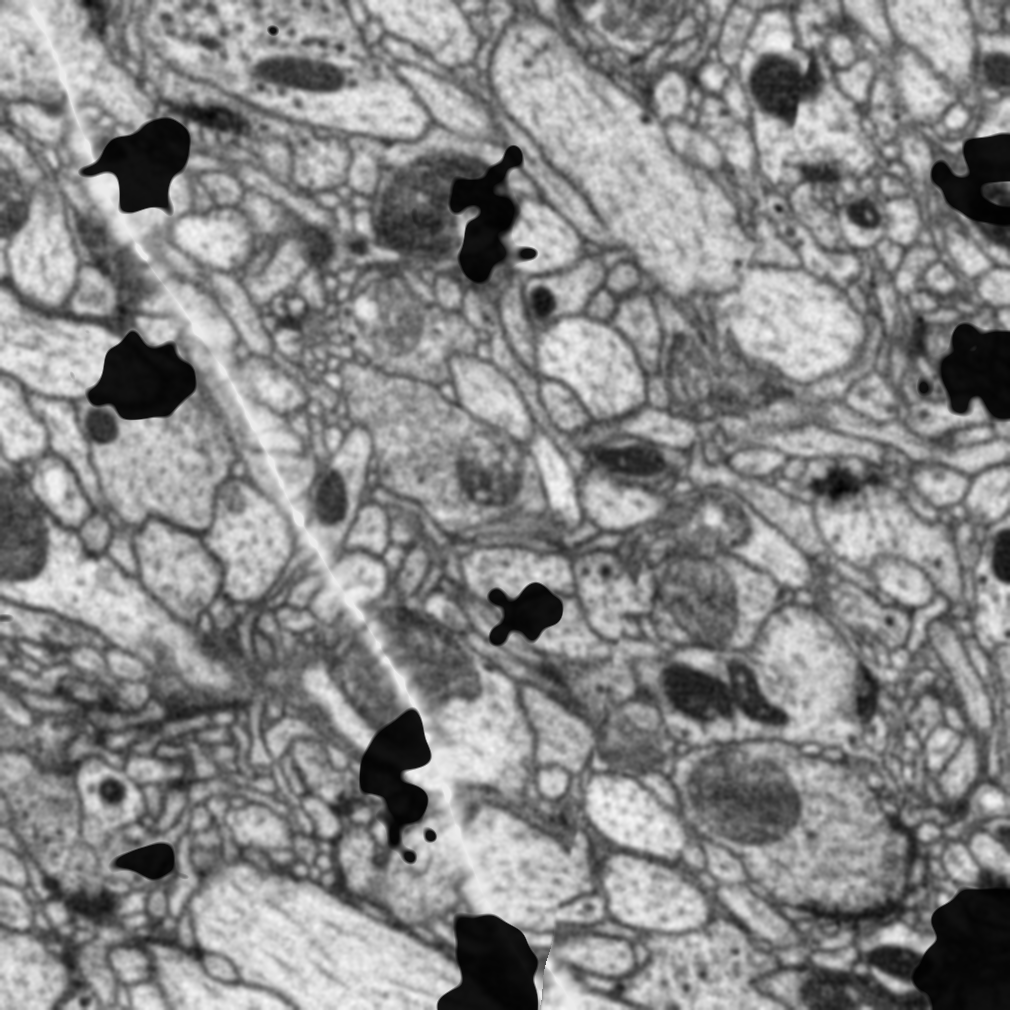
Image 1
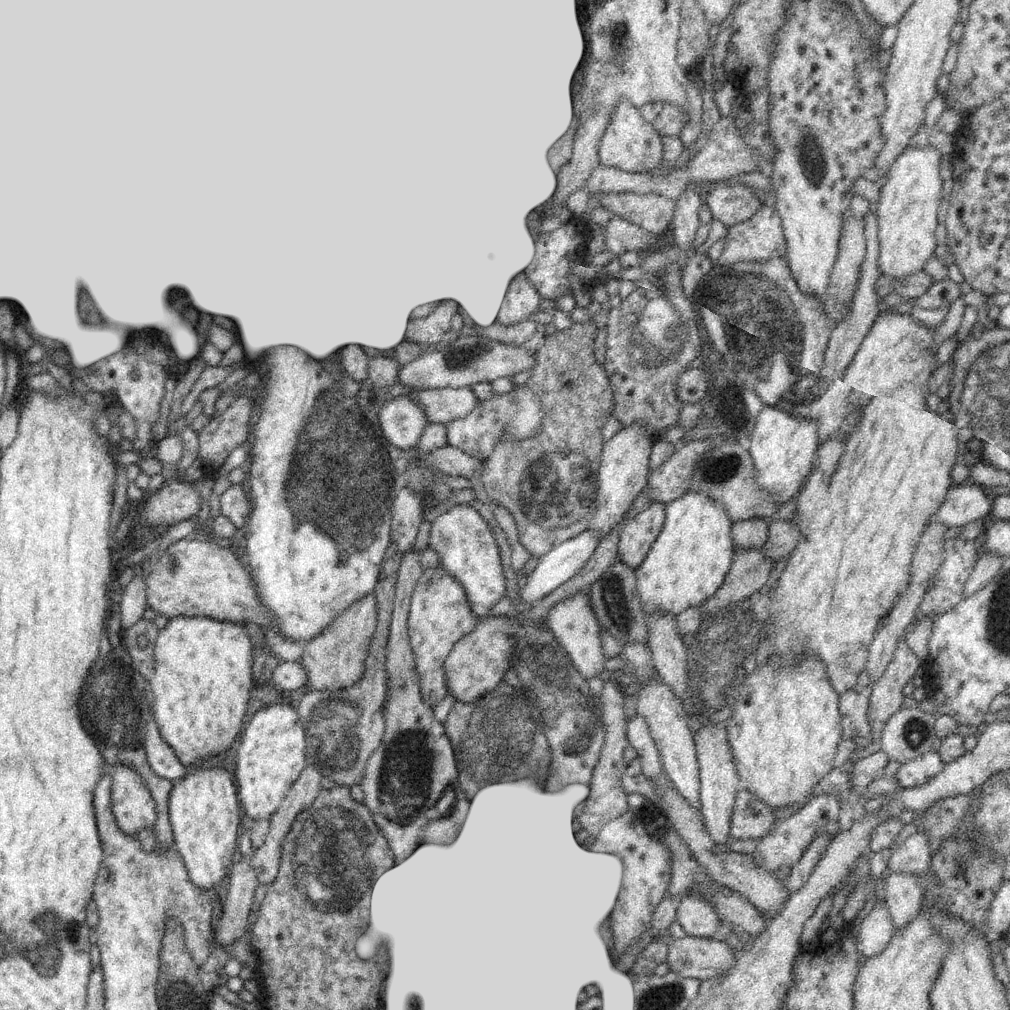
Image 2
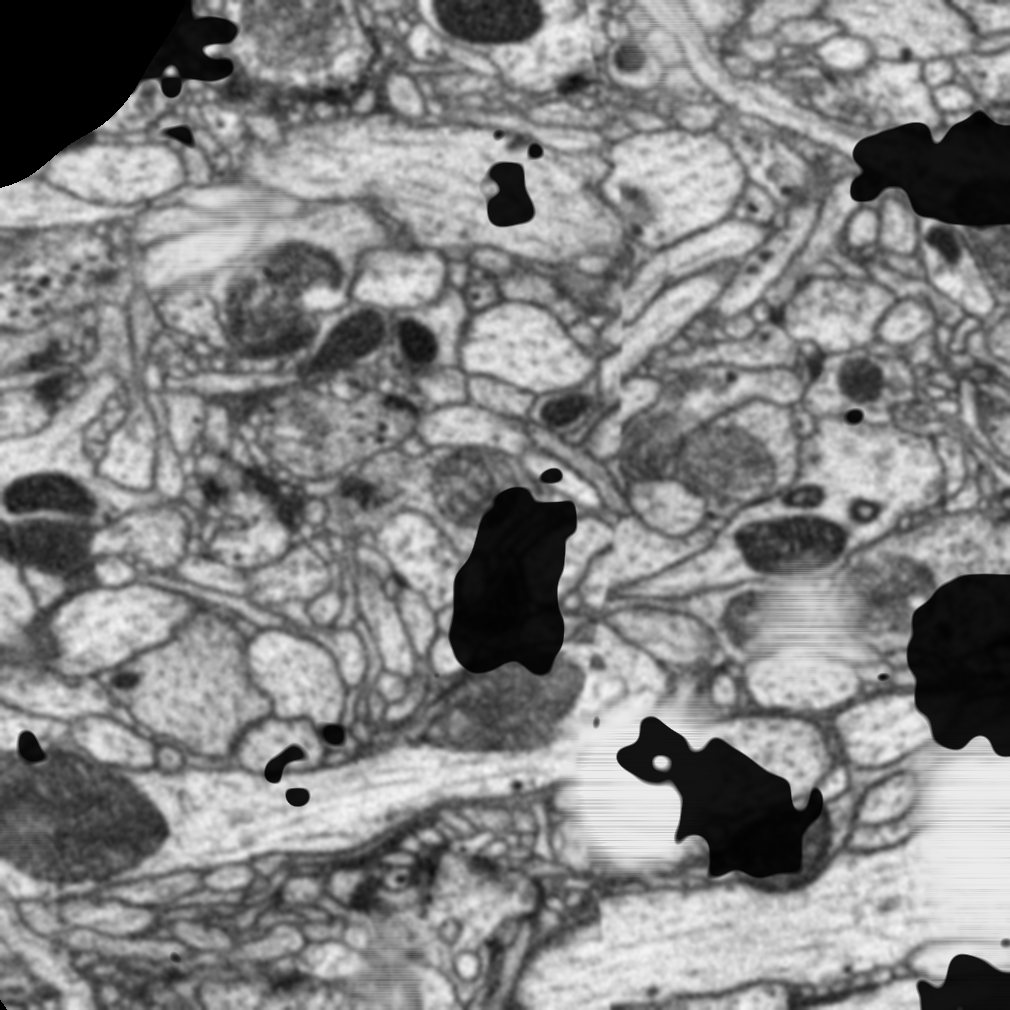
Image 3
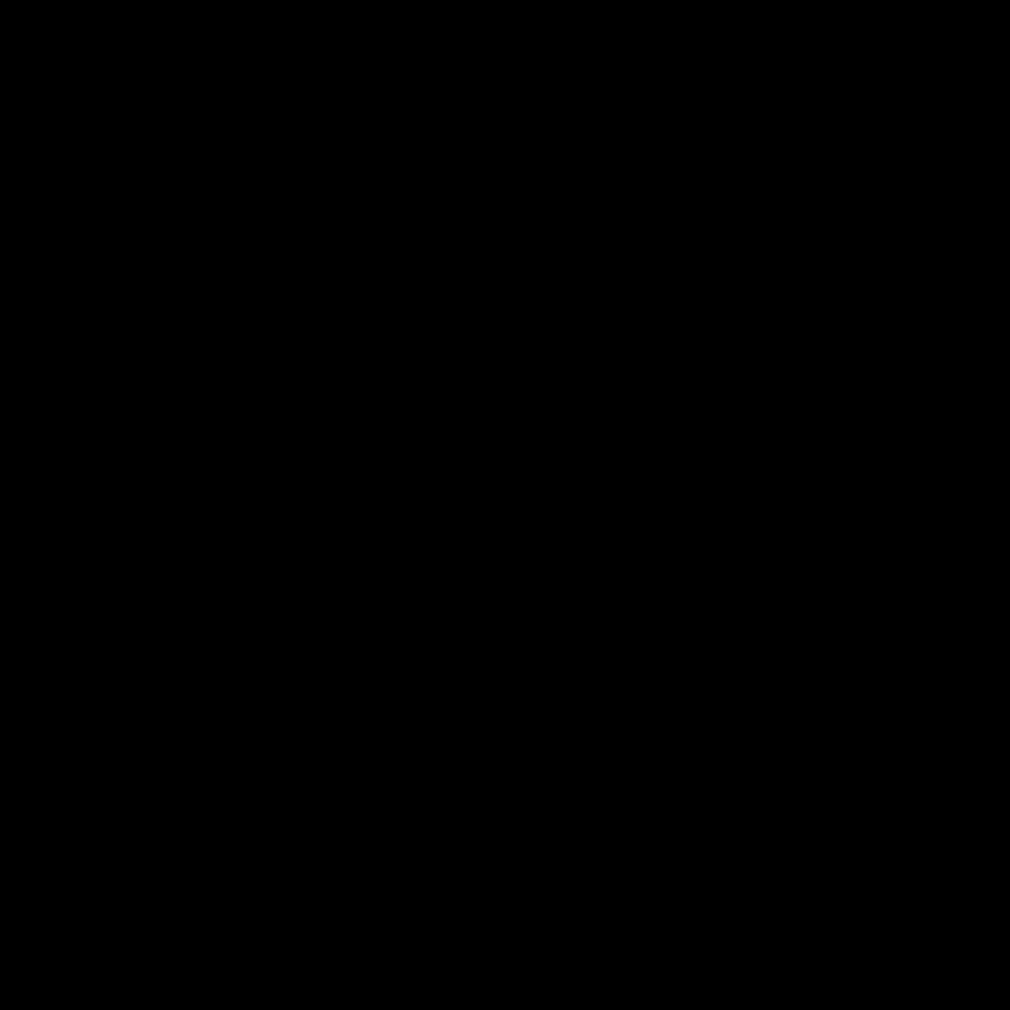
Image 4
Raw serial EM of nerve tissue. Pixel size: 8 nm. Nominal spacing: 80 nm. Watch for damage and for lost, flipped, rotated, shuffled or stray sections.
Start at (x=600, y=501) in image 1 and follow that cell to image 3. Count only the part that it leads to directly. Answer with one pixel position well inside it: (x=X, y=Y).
(x=608, y=438)

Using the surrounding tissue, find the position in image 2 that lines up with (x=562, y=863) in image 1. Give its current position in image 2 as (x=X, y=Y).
(x=224, y=715)

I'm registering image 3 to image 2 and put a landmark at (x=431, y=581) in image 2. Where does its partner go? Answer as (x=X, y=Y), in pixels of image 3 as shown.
(x=593, y=589)

